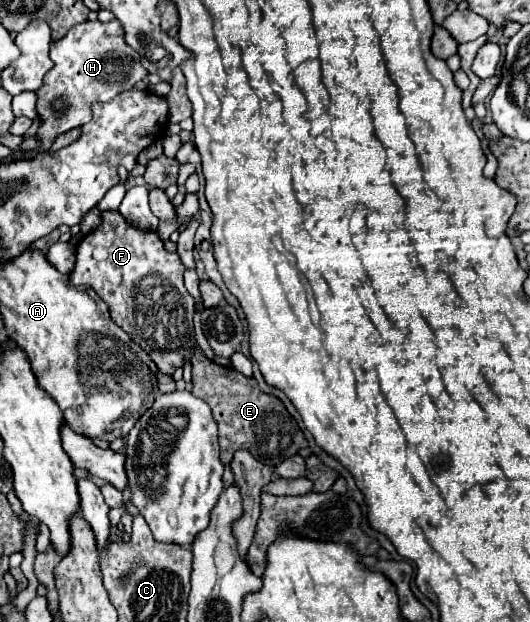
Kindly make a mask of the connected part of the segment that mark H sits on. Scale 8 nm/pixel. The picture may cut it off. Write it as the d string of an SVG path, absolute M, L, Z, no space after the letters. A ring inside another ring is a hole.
M117 19L109 23L85 21L75 25L75 29L69 29L67 37L51 43L51 59L55 67L45 75L43 87L37 91L37 113L41 119L37 135L41 137L41 147L35 149L29 159L39 151L49 151L57 135L89 123L91 105L95 101L111 101L115 95L133 89L135 83L147 77L147 69L143 69L139 53L125 43L123 25ZM57 99L65 101L65 109L61 113L53 109L53 101Z

